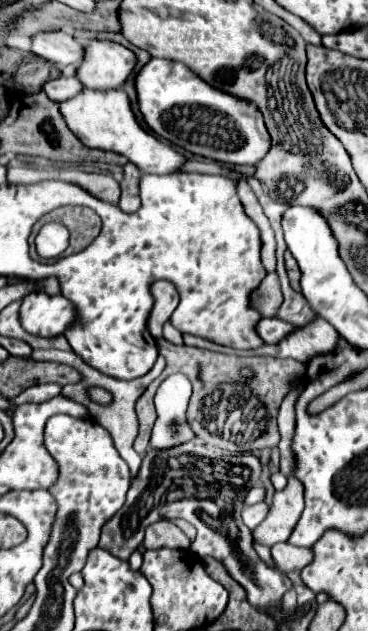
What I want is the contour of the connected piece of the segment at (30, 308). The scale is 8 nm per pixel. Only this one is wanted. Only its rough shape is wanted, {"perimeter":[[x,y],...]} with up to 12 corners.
{"perimeter":[[33,292],[19,316],[27,332],[57,336],[75,314],[65,296]]}

